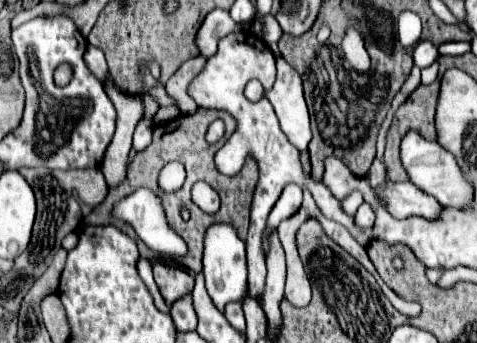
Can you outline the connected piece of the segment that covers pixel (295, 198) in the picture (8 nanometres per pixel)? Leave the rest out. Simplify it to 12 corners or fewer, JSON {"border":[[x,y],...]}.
{"border":[[288,184],[274,204],[264,236],[262,252],[268,252],[268,236],[282,220],[298,212],[300,186]]}

